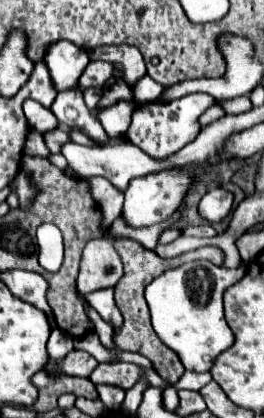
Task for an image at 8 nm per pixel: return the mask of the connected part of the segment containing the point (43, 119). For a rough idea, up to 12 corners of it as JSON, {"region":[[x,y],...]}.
{"region":[[26,100],[28,126],[44,134],[58,126],[52,112]]}

